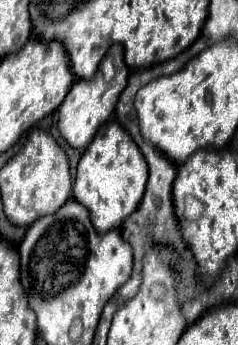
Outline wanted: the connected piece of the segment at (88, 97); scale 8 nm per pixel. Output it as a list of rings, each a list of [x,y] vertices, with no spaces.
[[[114,45],[110,49],[110,55],[112,55],[112,61],[114,61],[114,67],[116,67],[116,75],[110,83],[104,81],[102,77],[102,71],[98,71],[92,79],[88,81],[76,81],[72,85],[72,89],[68,91],[66,99],[62,101],[62,105],[58,107],[58,131],[60,135],[76,149],[86,149],[92,141],[92,137],[96,135],[96,131],[100,129],[102,123],[106,123],[110,119],[110,115],[114,113],[114,107],[116,107],[116,101],[120,97],[120,93],[124,91],[126,87],[126,79],[128,79],[128,67],[124,65],[124,53],[122,53],[122,47],[120,45]]]

